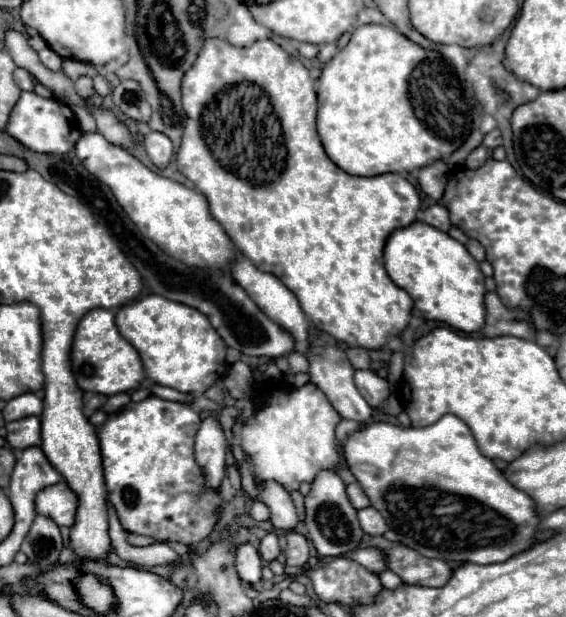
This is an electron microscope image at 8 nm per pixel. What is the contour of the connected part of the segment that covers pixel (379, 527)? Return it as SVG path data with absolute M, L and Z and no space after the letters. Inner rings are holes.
M371 506L357 510L357 518L359 518L361 530L363 530L365 534L381 536L381 534L387 530L387 524L385 524L383 516L381 516L375 508L371 508Z

